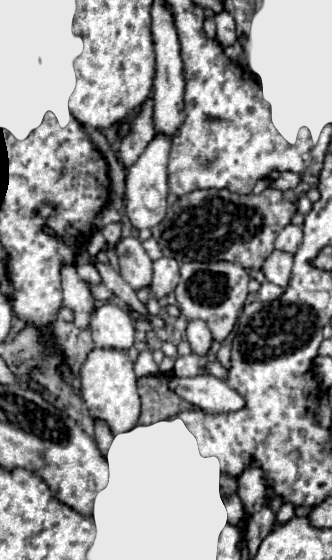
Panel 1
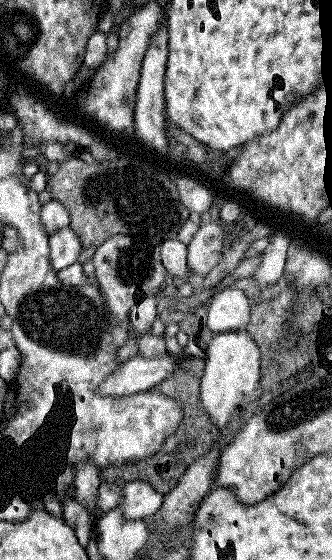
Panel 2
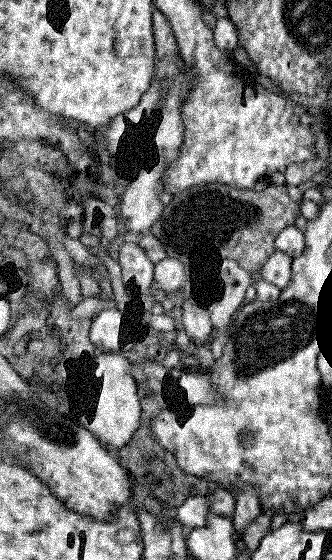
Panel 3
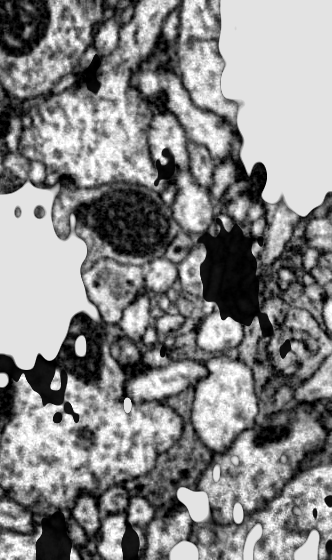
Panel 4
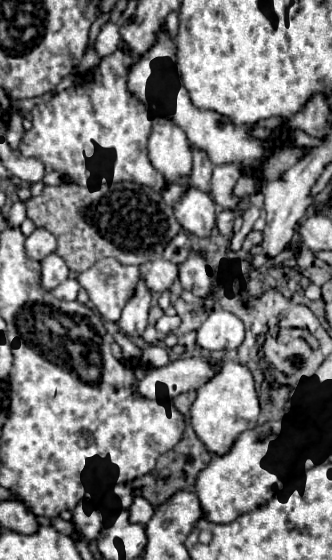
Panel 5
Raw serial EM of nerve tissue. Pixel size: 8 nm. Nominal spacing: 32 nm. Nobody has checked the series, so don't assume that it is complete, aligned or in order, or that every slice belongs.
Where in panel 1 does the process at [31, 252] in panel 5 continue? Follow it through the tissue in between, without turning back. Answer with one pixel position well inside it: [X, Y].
[288, 240]

